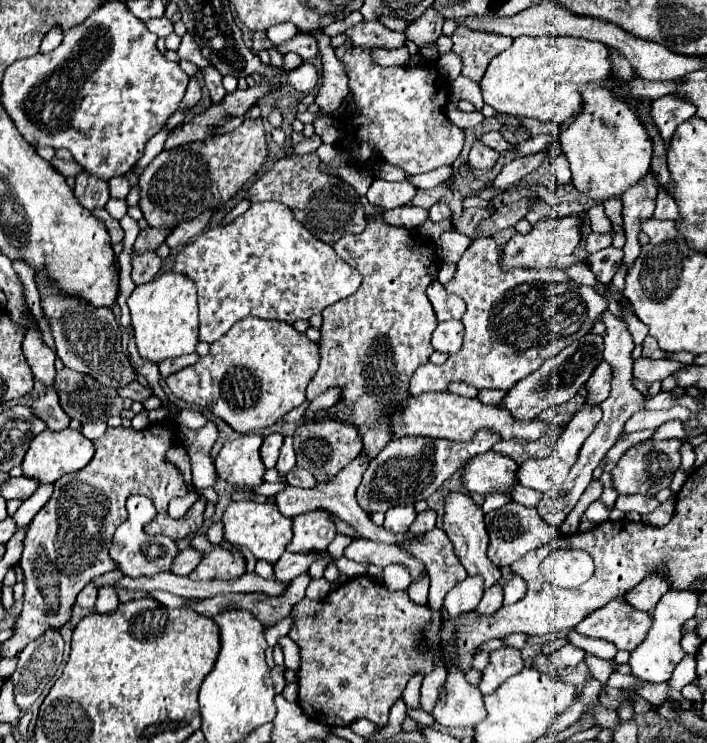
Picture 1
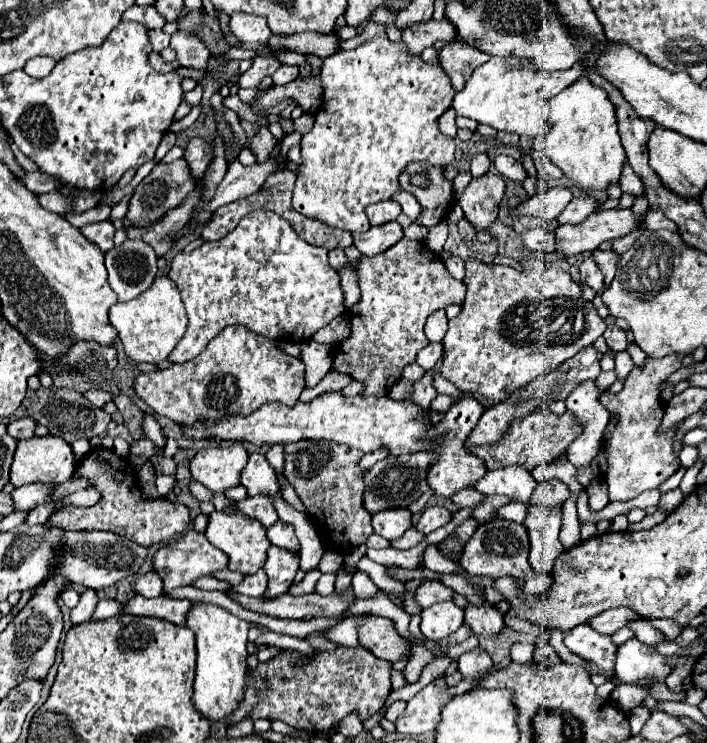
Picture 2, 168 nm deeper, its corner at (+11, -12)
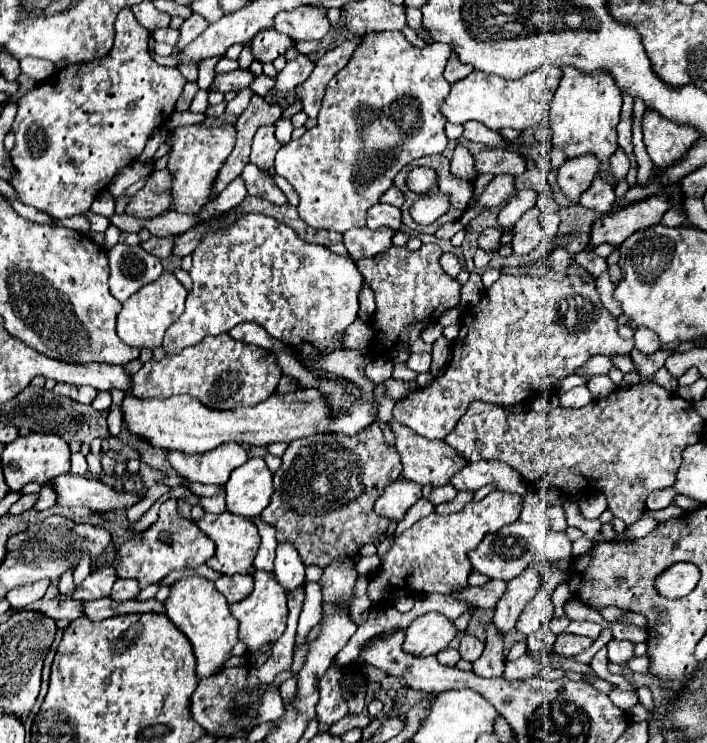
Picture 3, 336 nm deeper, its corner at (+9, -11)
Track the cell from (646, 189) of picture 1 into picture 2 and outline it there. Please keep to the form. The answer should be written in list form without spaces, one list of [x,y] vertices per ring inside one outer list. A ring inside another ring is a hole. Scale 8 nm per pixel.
[[[625,164],[625,170],[623,170],[623,174],[621,174],[621,182],[619,182],[619,186],[621,186],[621,190],[623,192],[627,192],[627,194],[633,194],[635,198],[639,198],[639,196],[643,196],[645,192],[645,188],[643,188],[643,182],[637,178],[637,174],[629,168],[629,164]]]

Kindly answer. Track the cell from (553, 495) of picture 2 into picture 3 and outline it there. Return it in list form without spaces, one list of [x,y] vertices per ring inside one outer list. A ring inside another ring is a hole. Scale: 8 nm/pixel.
[[[549,505],[545,511],[545,521],[553,531],[565,531],[567,521],[565,521],[565,511],[561,505]]]

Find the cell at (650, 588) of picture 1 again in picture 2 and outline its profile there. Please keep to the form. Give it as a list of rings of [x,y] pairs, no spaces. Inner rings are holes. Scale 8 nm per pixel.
[[[613,608],[613,610],[605,610],[601,612],[601,616],[595,616],[593,620],[589,620],[589,624],[601,632],[601,634],[613,634],[619,628],[641,620],[641,616],[637,616],[633,610],[629,608]]]

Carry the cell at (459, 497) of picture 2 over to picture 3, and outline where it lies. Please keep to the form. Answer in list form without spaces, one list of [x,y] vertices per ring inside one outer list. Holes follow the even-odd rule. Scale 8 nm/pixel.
[[[443,485],[443,487],[435,487],[435,489],[431,491],[429,501],[431,501],[433,505],[439,505],[439,503],[447,503],[447,501],[451,501],[455,495],[457,495],[455,487],[451,487],[451,485]]]

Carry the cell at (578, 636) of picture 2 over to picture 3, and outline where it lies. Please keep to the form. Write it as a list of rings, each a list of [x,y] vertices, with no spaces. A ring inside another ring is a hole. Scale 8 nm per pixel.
[[[557,635],[557,641],[553,645],[553,651],[561,657],[575,657],[581,651],[585,651],[587,647],[591,647],[593,641],[589,637],[579,637],[579,635]]]

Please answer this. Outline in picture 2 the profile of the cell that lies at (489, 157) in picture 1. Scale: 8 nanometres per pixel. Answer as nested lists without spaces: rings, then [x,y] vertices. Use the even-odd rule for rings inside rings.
[[[485,174],[479,178],[471,178],[469,186],[459,198],[465,218],[477,228],[487,228],[497,218],[499,202],[505,192],[505,182],[499,174]]]

